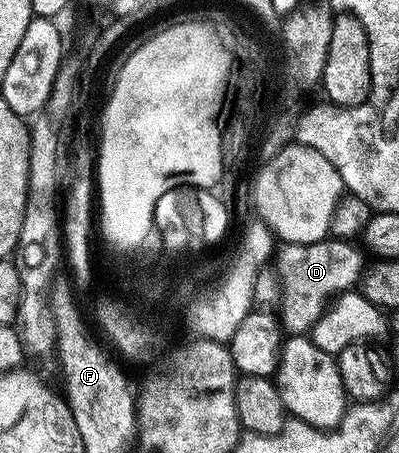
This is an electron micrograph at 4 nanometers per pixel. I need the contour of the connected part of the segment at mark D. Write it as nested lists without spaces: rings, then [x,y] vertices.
[[[323,240],[312,244],[292,242],[277,251],[278,274],[282,277],[280,322],[287,335],[305,335],[339,295],[353,291],[361,283],[363,251],[353,245],[355,243],[350,240]]]

